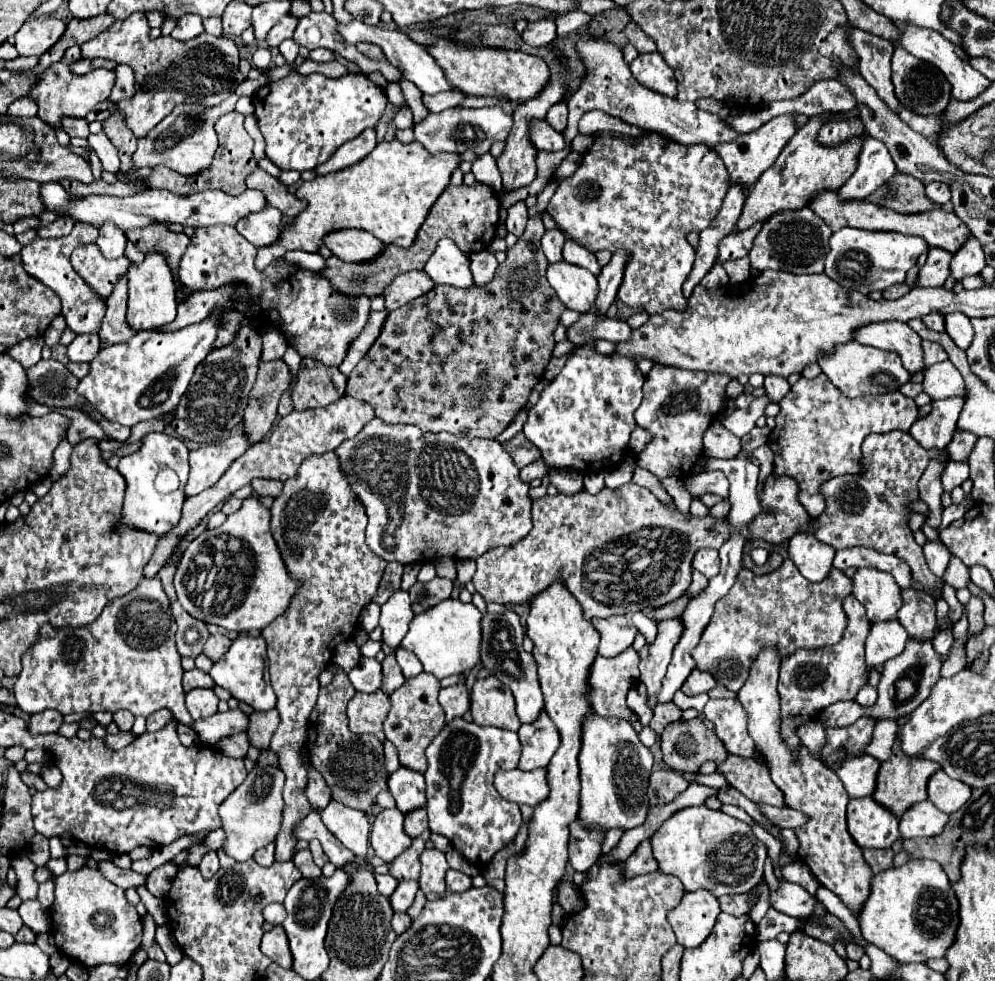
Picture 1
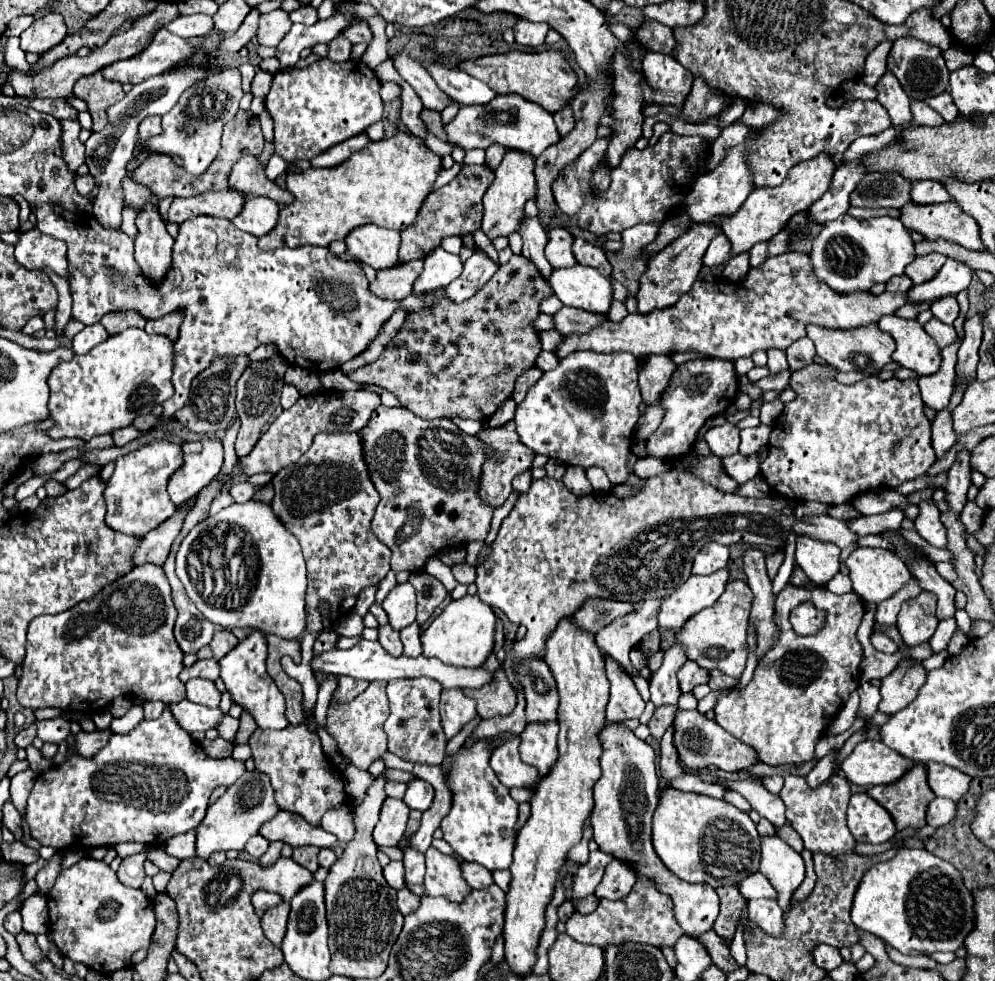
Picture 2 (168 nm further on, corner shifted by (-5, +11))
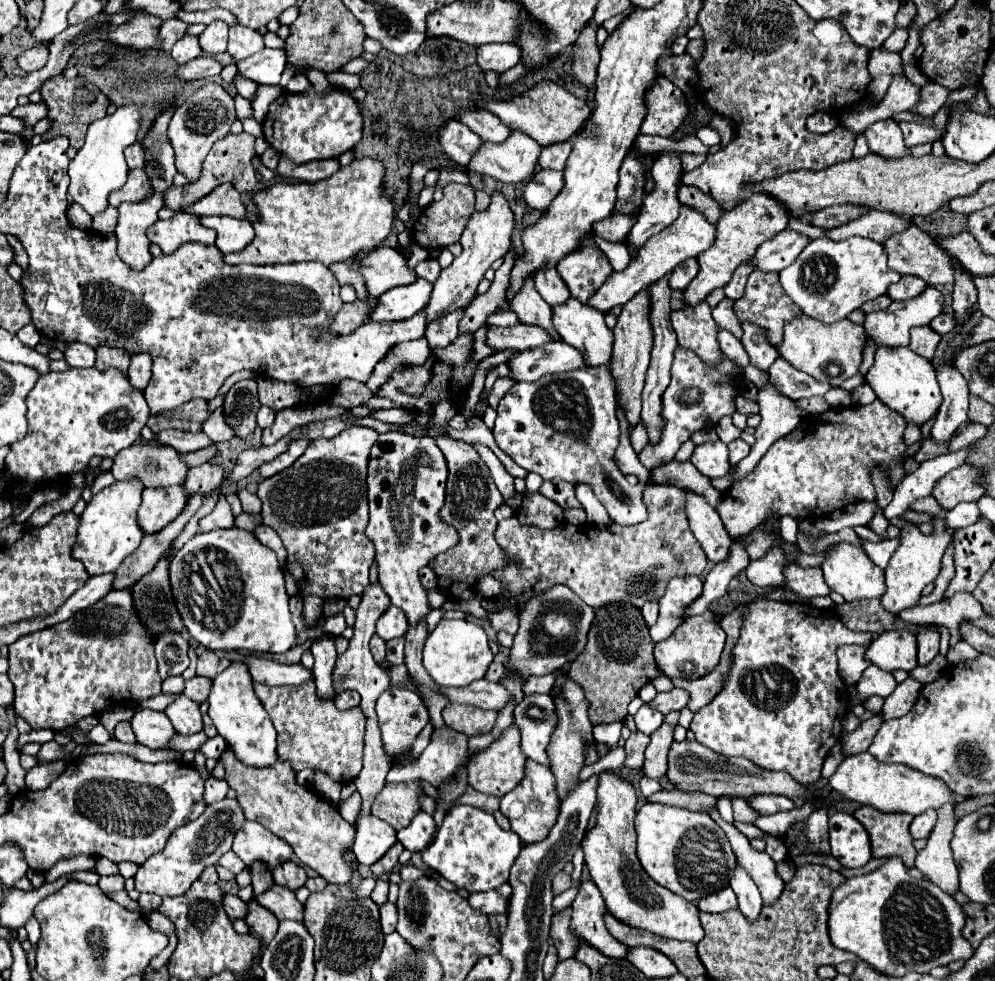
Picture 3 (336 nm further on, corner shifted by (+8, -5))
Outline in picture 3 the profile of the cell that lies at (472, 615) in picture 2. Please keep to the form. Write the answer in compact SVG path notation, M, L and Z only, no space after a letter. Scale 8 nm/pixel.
M442 620L436 630L426 638L424 668L440 686L464 688L474 680L484 678L494 654L488 646L488 636L476 622L470 620Z

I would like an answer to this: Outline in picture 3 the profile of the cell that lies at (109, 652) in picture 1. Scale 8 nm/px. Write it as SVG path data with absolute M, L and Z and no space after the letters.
M110 590L98 604L74 614L70 620L44 628L30 636L24 636L10 644L10 670L8 676L16 688L14 708L34 730L64 730L64 726L76 726L78 720L94 716L122 702L138 702L160 694L162 680L156 670L154 638L140 624L130 590Z

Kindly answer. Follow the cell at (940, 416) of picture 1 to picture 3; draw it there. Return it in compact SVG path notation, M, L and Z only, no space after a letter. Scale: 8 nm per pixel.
M950 256L950 260L952 260L954 270L956 270L956 274L954 274L954 294L952 294L954 302L952 302L952 308L954 308L956 316L962 318L962 316L966 316L968 306L976 304L976 288L974 288L972 276L958 264L958 260L954 260L952 256Z

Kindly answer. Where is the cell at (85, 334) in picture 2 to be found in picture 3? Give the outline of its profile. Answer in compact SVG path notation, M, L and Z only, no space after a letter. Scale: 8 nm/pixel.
M74 342L64 350L66 362L72 368L92 368L94 360L96 360L96 352L92 346L86 346L82 342Z

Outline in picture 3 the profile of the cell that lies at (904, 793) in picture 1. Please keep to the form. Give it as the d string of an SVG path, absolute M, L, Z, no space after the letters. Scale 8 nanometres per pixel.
M862 806L854 812L860 824L866 828L872 844L874 858L902 858L904 866L914 866L916 848L910 836L910 822L914 816L910 814L884 814L880 810L870 810Z

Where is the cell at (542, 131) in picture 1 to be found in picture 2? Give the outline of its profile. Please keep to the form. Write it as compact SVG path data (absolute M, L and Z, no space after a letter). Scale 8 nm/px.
M497 94L495 100L491 100L491 104L461 106L459 114L449 124L443 124L443 130L445 130L445 134L447 134L447 138L449 138L451 144L463 146L465 150L469 150L469 148L487 148L487 146L491 146L491 144L497 142L503 148L515 148L515 150L531 154L533 158L537 158L547 146L559 142L559 132L555 128L553 114L547 112L541 104L533 104L531 100L525 100L525 98L515 96L515 94Z

